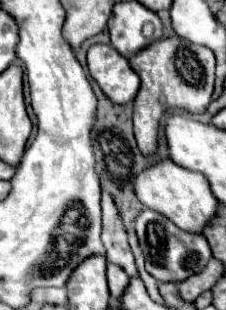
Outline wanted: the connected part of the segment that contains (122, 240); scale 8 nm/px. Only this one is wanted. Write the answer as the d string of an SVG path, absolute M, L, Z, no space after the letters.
M103 193L101 207L103 207L101 239L103 239L105 251L107 251L107 261L123 267L123 271L127 271L129 277L139 277L133 253L131 253L129 243L127 243L127 229L123 227L121 219L119 219L119 213L117 213L115 203L111 201L111 195Z

